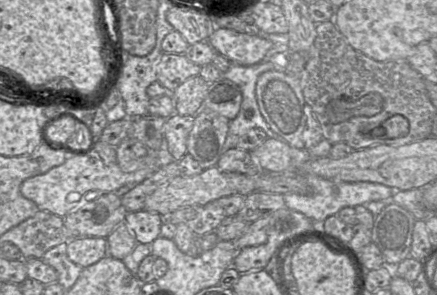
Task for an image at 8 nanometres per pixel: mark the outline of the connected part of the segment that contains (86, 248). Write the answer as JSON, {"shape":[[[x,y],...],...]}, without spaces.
{"shape":[[[76,237],[67,242],[67,256],[82,268],[95,264],[108,255],[104,237]]]}

